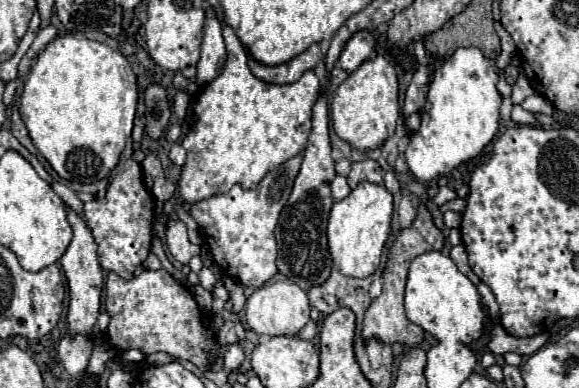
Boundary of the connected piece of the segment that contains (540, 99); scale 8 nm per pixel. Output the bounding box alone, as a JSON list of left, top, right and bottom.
[522,94,554,114]

